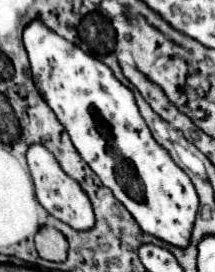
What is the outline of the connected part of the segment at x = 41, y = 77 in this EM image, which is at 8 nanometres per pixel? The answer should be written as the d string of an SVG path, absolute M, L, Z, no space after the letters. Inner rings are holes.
M39 17L25 27L23 43L37 90L55 111L83 161L97 173L101 183L107 183L145 233L177 247L187 245L199 207L195 187L149 133L133 91L103 61L51 31ZM29 37L37 37L31 47Z

